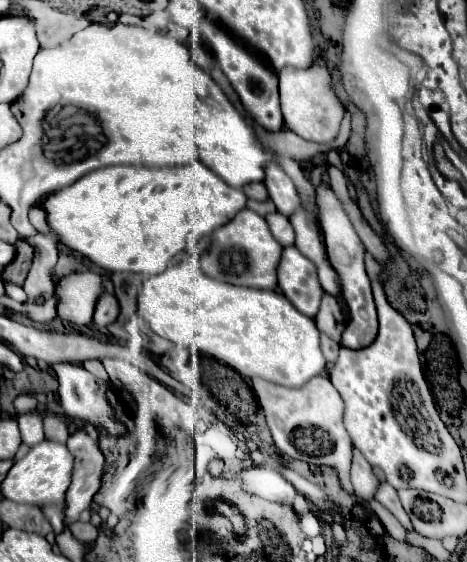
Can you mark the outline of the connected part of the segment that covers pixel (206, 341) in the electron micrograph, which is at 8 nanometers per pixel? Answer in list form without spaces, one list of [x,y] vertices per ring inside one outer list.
[[[194,255],[184,257],[180,263],[168,267],[164,273],[152,275],[142,283],[138,313],[160,337],[170,339],[176,345],[208,353],[238,371],[244,379],[262,377],[276,385],[302,387],[312,377],[326,375],[326,357],[320,349],[320,331],[316,329],[314,319],[296,311],[294,305],[278,291],[248,289],[222,281],[212,281],[208,275],[202,273],[198,257]]]

